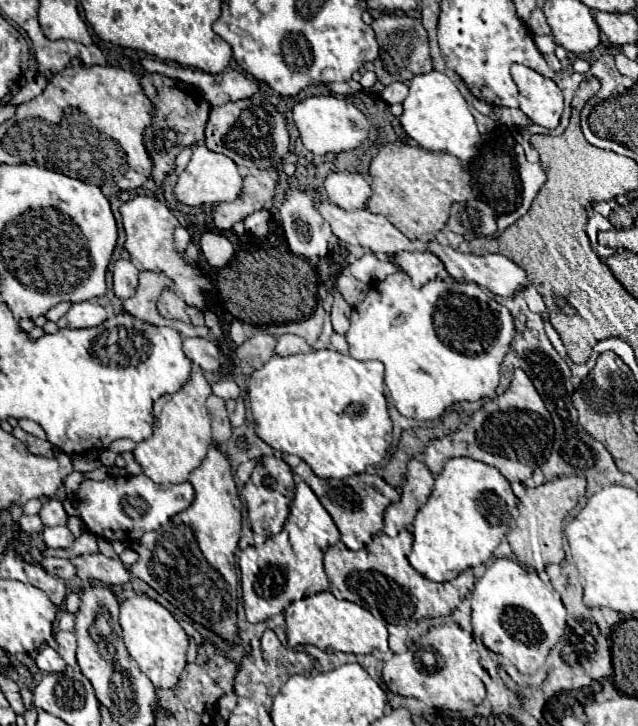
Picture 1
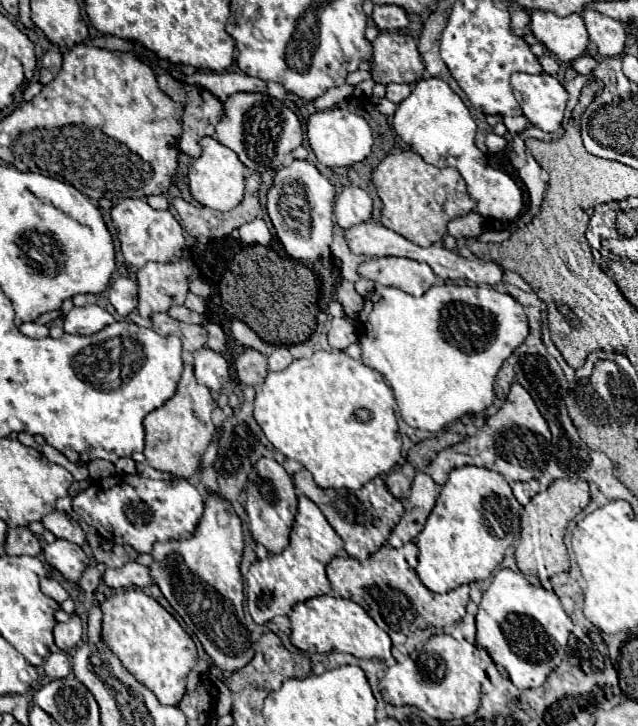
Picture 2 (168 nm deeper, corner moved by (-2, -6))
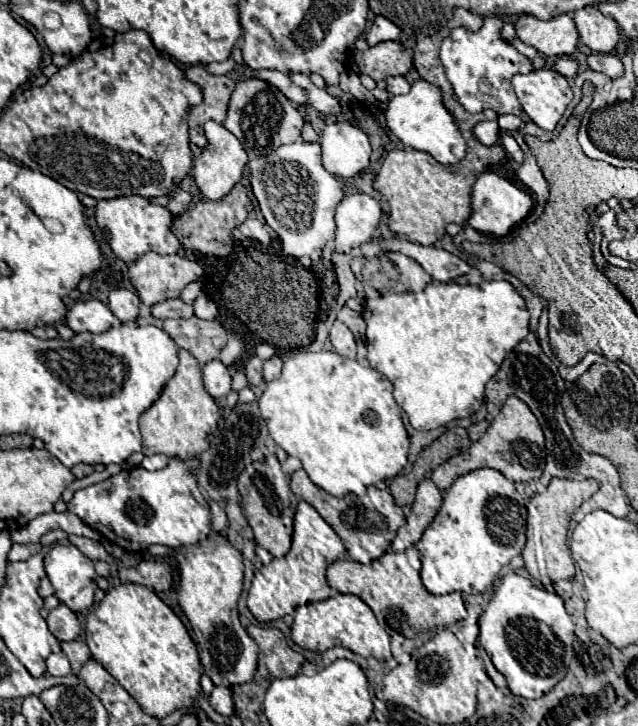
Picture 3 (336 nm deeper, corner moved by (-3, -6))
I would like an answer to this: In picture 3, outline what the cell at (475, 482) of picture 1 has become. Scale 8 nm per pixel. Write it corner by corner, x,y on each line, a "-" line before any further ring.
476,469
470,471
454,481
454,485
446,491
444,503
430,523
430,527
424,531
420,543
422,583
430,593
434,595
446,595
446,593
484,593
492,587
494,579
502,571
504,565
510,563
512,557
520,555
526,541
526,507
522,495
516,491
514,483
508,481
500,471
496,469

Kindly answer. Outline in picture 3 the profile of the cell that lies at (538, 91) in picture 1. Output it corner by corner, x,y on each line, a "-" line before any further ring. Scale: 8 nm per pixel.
540,69
526,75
514,75
512,87
524,113
544,131
552,131
568,103
572,89
564,75
554,69

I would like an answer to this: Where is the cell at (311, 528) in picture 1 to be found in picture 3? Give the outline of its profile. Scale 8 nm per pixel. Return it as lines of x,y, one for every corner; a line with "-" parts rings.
300,501
294,515
292,549
286,553
286,557
272,559
270,565
254,571
252,587
248,593
248,609
260,623
268,623
282,619
284,615
292,615
298,605
328,599
332,595
332,589
326,581
326,567
338,559
346,559
342,539
312,505

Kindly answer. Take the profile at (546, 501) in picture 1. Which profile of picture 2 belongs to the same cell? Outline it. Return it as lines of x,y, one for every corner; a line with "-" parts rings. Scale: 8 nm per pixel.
559,479
549,485
547,491
537,493
527,505
521,515
521,539
515,547
517,567
525,575
537,575
543,587
550,590
550,578
561,571
569,571
569,557
567,547
563,543
563,535
567,523
581,513
581,509
589,503
589,485
585,481
569,481

